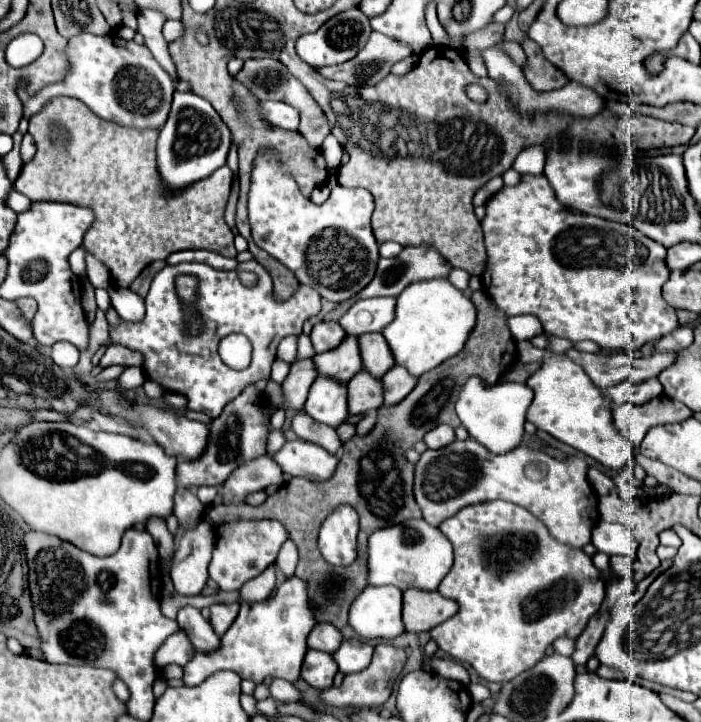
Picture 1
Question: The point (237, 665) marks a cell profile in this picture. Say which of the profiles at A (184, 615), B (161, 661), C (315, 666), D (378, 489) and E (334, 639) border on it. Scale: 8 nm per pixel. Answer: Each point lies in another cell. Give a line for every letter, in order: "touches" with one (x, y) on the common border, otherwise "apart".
A: touches (210, 650)
B: touches (190, 659)
C: touches (302, 663)
D: touches (307, 597)
E: touches (307, 636)

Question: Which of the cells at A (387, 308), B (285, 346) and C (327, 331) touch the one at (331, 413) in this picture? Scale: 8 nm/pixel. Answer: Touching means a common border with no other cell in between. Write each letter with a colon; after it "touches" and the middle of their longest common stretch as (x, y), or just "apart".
A: apart
B: apart
C: apart

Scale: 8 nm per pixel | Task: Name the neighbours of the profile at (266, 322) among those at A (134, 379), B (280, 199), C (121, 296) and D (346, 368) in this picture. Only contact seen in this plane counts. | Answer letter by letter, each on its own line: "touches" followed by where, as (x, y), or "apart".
A: touches (144, 372)
B: touches (312, 288)
C: touches (137, 321)
D: apart

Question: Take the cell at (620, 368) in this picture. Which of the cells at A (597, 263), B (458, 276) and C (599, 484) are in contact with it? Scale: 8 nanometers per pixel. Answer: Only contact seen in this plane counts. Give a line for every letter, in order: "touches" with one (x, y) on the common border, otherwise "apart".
A: touches (615, 350)
B: apart
C: apart

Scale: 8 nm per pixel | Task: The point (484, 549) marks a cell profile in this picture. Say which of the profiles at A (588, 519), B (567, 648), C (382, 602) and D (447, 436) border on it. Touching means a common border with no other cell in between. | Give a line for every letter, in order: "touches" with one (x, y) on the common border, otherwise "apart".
A: touches (521, 507)
B: touches (563, 636)
C: apart
D: apart

